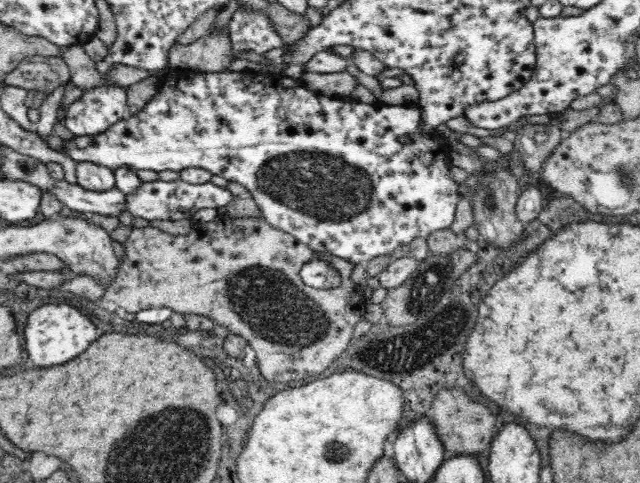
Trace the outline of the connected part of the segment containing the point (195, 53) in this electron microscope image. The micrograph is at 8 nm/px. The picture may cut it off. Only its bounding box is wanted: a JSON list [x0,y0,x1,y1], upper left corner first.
[168,31,235,72]

